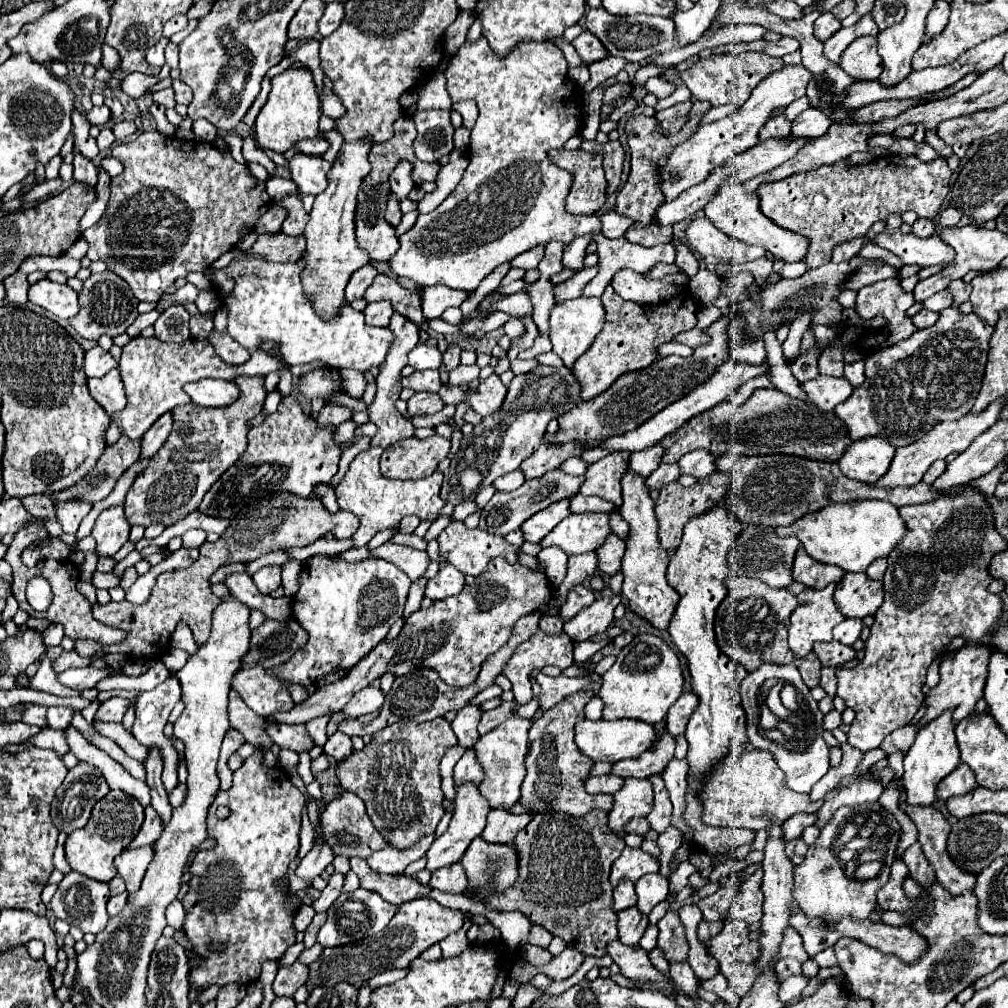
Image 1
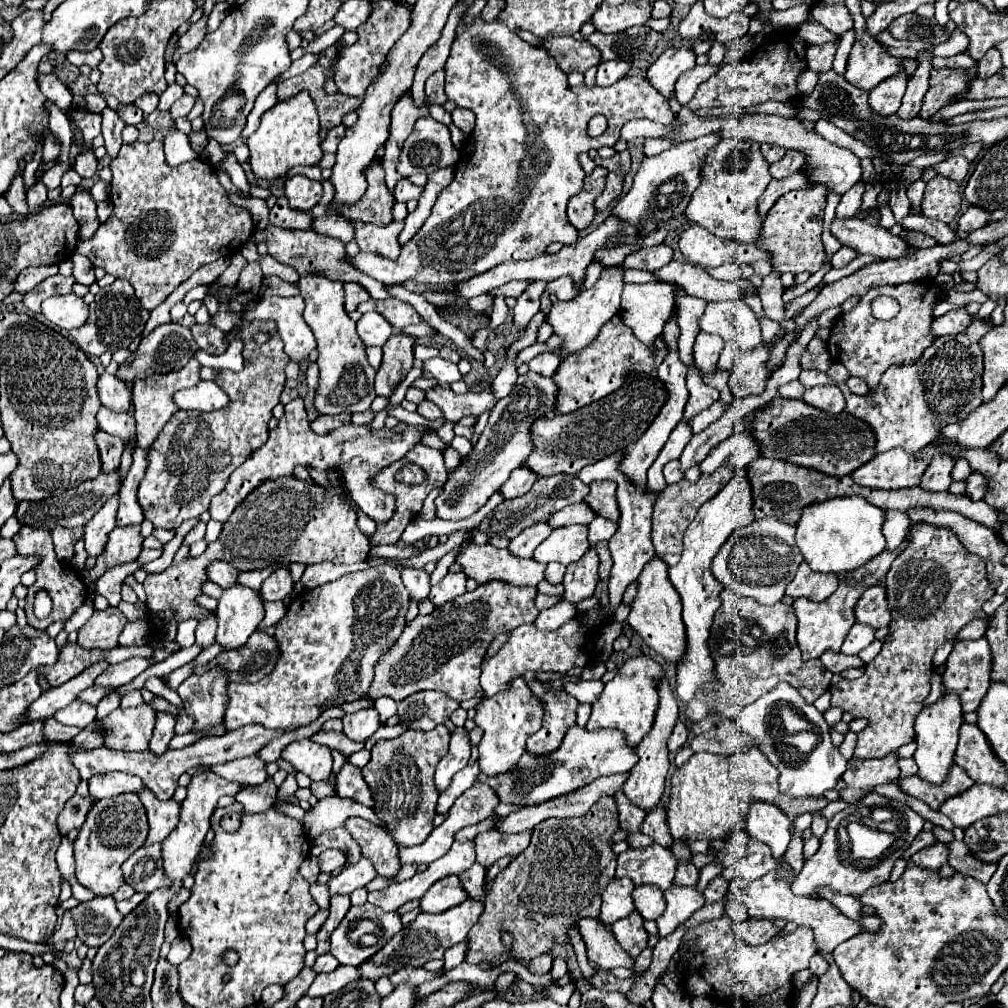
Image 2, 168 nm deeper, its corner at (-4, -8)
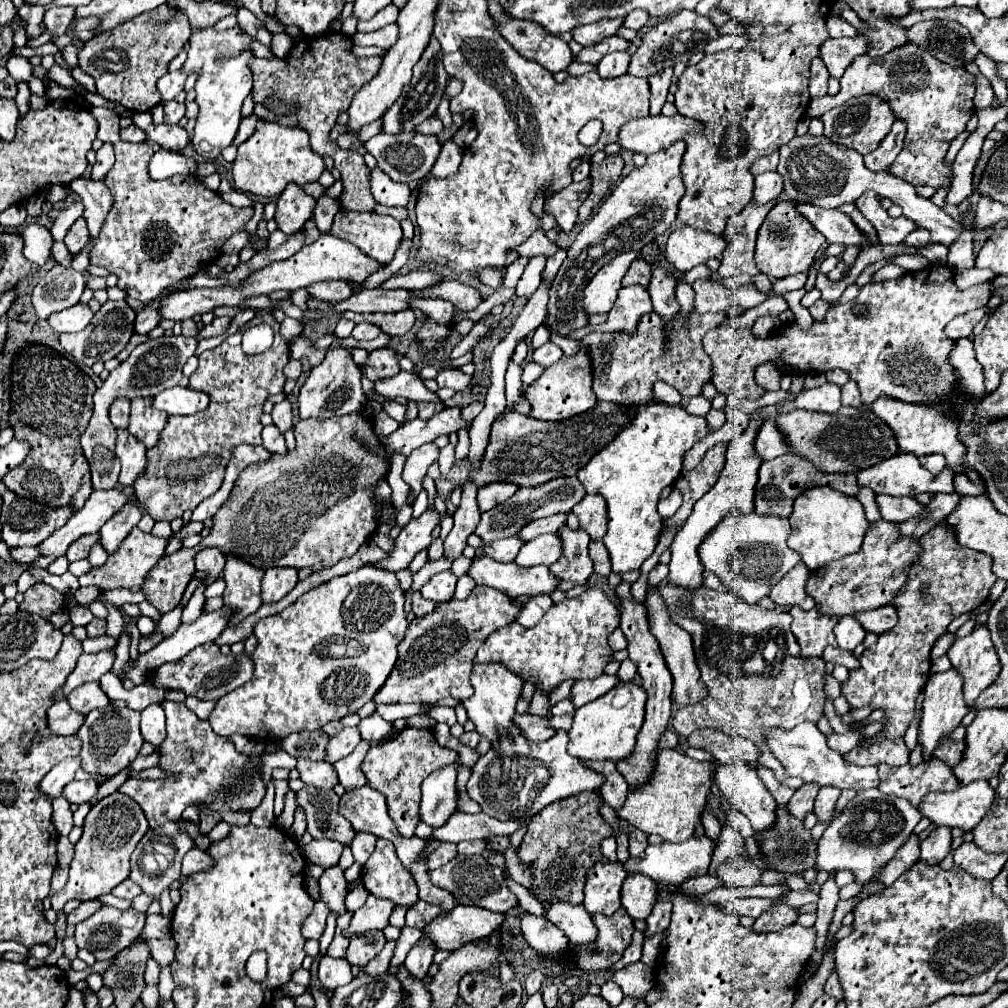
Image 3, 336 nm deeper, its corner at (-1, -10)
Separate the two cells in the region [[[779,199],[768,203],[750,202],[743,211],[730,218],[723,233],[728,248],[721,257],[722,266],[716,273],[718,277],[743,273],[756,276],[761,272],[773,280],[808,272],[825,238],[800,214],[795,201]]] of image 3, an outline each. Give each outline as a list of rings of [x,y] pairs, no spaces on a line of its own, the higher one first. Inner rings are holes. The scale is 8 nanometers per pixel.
[[[772,199],[768,203],[750,202],[743,211],[730,218],[723,233],[728,248],[721,257],[722,266],[716,273],[718,277],[734,277],[743,273],[756,276],[759,273],[755,263],[758,230],[779,199]]]
[[[779,200],[778,204],[768,212],[758,230],[755,263],[759,272],[768,275],[771,280],[808,272],[813,265],[816,251],[824,241],[824,236],[808,222],[804,215],[800,214],[795,201]]]

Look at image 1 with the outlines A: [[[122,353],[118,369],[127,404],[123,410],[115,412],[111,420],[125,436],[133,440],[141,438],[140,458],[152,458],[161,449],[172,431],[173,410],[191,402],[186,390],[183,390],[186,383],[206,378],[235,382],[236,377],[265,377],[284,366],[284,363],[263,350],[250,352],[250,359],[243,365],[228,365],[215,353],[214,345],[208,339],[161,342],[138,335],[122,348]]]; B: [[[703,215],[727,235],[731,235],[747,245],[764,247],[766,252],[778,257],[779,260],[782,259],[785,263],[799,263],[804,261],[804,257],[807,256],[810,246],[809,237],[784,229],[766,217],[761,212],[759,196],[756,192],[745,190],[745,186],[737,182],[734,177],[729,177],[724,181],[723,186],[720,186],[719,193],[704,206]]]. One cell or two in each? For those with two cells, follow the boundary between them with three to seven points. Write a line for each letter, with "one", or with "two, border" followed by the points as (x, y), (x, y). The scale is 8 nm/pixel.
A: two, border (172, 410), (167, 410), (139, 437)
B: one

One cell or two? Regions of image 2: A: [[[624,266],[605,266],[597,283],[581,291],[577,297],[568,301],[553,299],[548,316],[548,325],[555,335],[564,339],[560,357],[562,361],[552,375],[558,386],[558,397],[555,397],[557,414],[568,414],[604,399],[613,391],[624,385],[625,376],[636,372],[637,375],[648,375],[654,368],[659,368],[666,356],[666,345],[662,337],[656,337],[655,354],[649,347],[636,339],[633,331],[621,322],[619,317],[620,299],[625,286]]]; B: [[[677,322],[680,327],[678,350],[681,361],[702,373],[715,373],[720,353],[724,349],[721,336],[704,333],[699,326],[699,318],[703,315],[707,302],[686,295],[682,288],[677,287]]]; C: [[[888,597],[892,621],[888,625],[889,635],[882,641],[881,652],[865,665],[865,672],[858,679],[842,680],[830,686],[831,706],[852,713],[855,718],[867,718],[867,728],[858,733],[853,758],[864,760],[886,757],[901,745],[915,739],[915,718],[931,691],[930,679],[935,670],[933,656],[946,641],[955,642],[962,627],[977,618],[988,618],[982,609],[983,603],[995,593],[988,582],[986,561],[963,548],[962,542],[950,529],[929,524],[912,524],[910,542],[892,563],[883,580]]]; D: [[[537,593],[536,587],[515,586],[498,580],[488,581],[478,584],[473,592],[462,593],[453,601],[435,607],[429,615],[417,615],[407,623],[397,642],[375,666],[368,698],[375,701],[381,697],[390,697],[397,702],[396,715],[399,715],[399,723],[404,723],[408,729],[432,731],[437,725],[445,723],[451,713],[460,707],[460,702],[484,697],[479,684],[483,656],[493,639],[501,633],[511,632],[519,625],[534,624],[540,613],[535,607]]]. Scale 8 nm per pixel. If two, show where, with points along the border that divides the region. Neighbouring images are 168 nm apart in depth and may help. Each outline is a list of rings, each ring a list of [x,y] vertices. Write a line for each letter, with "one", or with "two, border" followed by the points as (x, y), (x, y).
A: two, border (617, 314), (598, 331), (597, 335), (585, 347), (562, 358)
B: two, border (701, 331), (692, 344), (694, 366)
C: one
D: two, border (459, 702), (443, 692), (428, 689), (419, 690), (403, 698), (398, 704)

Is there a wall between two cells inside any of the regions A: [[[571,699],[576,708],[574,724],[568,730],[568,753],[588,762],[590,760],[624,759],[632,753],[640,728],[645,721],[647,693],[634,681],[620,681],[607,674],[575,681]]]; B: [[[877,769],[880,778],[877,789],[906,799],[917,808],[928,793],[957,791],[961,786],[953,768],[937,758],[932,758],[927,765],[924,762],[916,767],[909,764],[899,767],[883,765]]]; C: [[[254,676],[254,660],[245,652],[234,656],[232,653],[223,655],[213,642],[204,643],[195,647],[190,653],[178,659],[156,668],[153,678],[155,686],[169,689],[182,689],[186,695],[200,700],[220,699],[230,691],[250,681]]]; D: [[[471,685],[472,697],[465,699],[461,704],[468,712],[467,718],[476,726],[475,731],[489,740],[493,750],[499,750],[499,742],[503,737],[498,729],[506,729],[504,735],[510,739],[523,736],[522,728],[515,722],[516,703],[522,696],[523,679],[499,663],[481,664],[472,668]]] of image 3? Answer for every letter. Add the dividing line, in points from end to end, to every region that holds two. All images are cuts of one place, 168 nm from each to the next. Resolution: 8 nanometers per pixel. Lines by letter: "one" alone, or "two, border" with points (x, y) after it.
A: two, border (619, 681), (600, 696), (576, 708)
B: one
C: one
D: one

